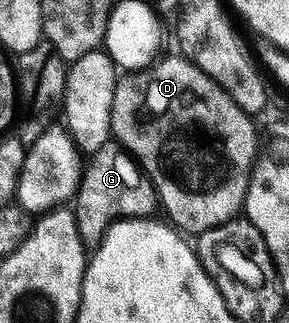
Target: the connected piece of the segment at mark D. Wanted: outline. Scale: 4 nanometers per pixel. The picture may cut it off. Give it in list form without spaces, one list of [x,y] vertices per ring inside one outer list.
[[[175,56],[175,58],[159,57],[151,62],[145,70],[123,73],[114,83],[112,120],[110,121],[110,132],[113,141],[141,166],[142,173],[149,178],[150,183],[154,186],[157,205],[161,209],[162,206],[166,209],[167,216],[165,215],[165,217],[179,231],[185,232],[187,235],[191,234],[190,236],[203,234],[205,230],[216,228],[220,224],[229,222],[243,213],[246,205],[246,193],[250,191],[250,177],[254,173],[254,167],[260,158],[258,130],[254,127],[254,122],[255,119],[251,115],[246,114],[244,108],[240,108],[240,104],[236,104],[236,100],[232,100],[232,96],[228,96],[228,92],[224,92],[224,88],[220,88],[220,84],[216,84],[203,70],[196,68],[196,64],[192,64],[187,58],[181,56]]]

